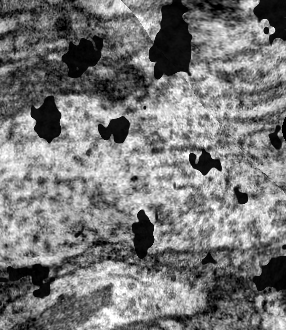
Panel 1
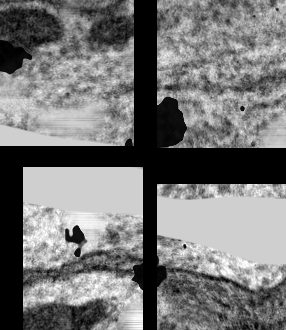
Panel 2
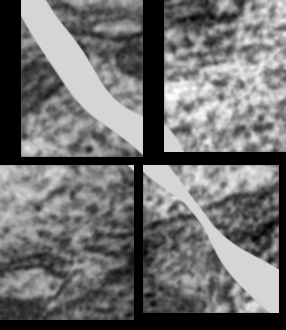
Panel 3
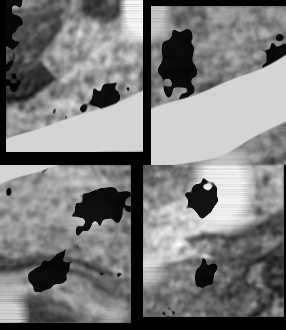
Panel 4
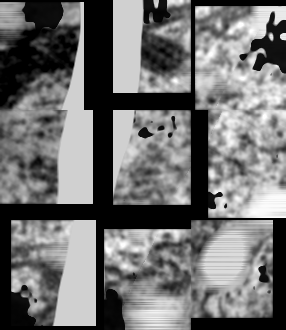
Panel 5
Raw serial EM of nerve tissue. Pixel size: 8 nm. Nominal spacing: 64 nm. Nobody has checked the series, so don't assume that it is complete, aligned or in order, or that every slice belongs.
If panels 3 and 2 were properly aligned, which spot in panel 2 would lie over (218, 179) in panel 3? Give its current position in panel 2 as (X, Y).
(212, 259)

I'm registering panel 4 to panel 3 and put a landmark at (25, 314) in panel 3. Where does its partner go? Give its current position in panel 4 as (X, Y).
(62, 316)

